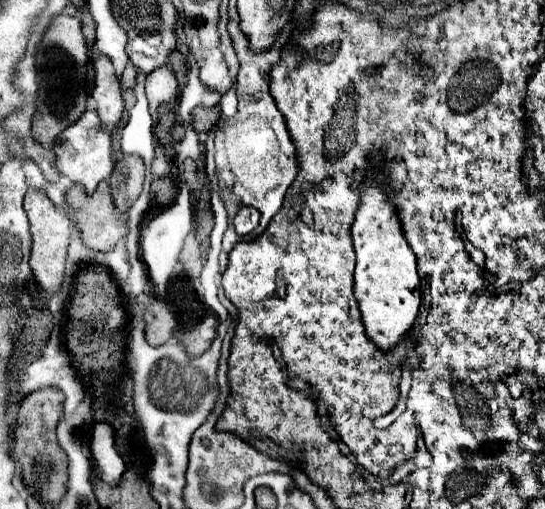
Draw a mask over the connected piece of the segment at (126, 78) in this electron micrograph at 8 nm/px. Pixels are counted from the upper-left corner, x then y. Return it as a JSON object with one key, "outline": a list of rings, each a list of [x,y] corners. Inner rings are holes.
{"outline":[[[131,63],[125,67],[125,71],[121,75],[121,89],[123,91],[127,91],[127,89],[131,89],[135,85],[135,71],[137,71],[135,65],[131,65]]]}

